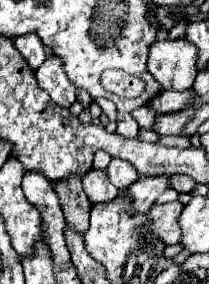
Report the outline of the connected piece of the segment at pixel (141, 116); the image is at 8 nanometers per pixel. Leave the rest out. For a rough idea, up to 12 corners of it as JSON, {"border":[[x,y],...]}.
{"border":[[147,105],[133,111],[139,127],[151,129],[157,113]]}

